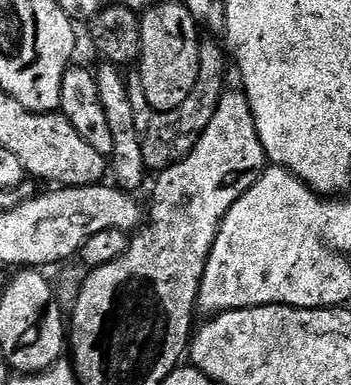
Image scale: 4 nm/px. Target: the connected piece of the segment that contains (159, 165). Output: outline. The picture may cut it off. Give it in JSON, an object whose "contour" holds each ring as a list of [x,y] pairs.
{"contour":[[[208,40],[202,42],[200,72],[195,87],[192,88],[188,99],[184,100],[179,108],[169,110],[164,114],[148,104],[138,70],[132,68],[127,71],[125,80],[129,92],[129,104],[132,105],[132,116],[135,117],[137,136],[140,140],[141,152],[144,155],[147,169],[161,172],[183,159],[199,142],[204,129],[208,128],[208,124],[212,122],[212,116],[215,115],[219,100],[226,88],[224,72],[227,59],[223,47],[220,44],[219,46],[208,42]]]}

